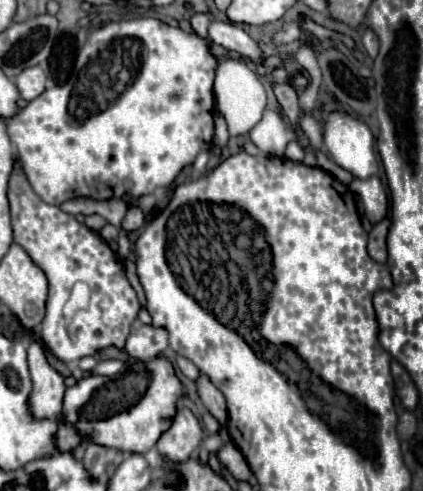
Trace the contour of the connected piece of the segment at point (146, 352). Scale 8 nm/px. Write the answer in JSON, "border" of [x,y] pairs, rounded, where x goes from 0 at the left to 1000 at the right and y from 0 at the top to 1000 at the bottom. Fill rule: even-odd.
{"border":[[[331,664],[322,676],[312,676],[298,692],[298,717],[317,733],[359,733],[374,721],[383,721],[397,705],[397,680],[388,668],[364,664]]]}

